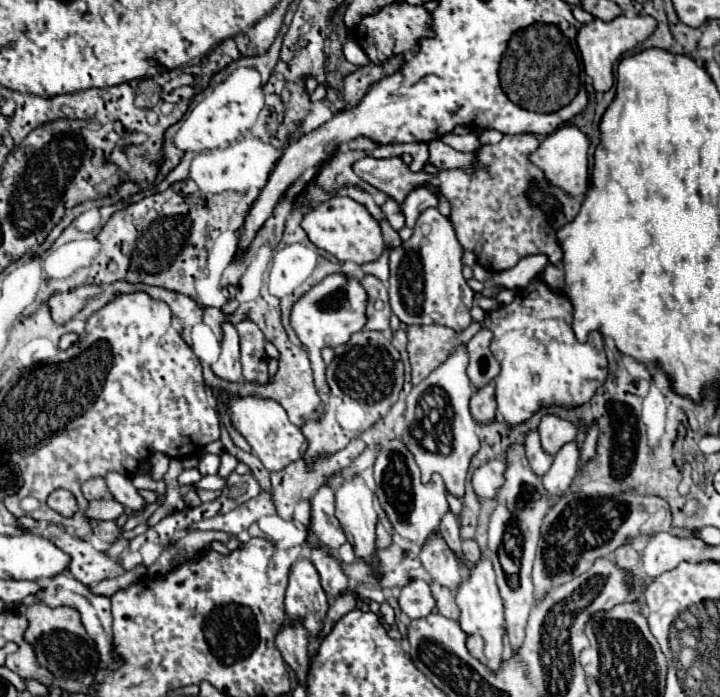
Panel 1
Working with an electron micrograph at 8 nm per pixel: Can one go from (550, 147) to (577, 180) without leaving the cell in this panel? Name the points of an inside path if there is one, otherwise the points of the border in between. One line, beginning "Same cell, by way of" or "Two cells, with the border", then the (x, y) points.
Same cell, by way of (563, 164)

